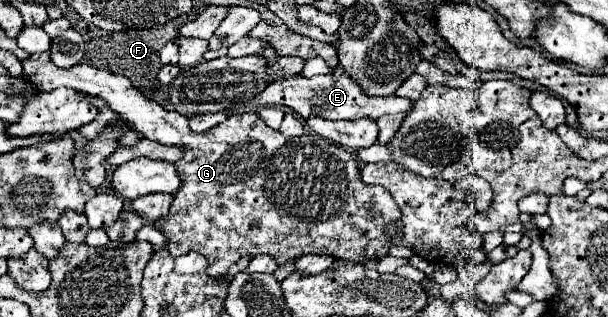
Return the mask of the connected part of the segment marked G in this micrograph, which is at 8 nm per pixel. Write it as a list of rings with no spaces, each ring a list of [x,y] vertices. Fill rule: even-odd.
[[[48,52],[30,54],[24,62],[24,76],[44,92],[56,90],[60,86],[76,88],[78,92],[86,92],[104,100],[116,114],[134,124],[134,130],[148,140],[180,146],[188,156],[178,160],[178,174],[182,178],[180,190],[173,194],[168,216],[154,222],[154,228],[160,230],[168,244],[168,252],[172,256],[182,256],[190,250],[202,254],[210,266],[208,274],[212,278],[224,276],[228,268],[246,254],[272,254],[278,264],[284,260],[292,260],[304,254],[328,254],[334,258],[350,260],[356,264],[364,264],[366,260],[380,260],[388,254],[392,246],[392,238],[386,234],[388,224],[400,222],[400,208],[392,200],[390,192],[382,186],[362,184],[358,176],[358,162],[346,150],[338,150],[340,146],[328,142],[326,138],[304,134],[300,138],[286,138],[280,130],[272,130],[264,124],[258,112],[232,114],[226,122],[216,128],[196,134],[188,128],[188,118],[178,116],[178,112],[166,112],[154,100],[148,100],[128,78],[120,74],[112,74],[106,70],[92,68],[88,64],[76,64],[72,68],[58,68]]]

